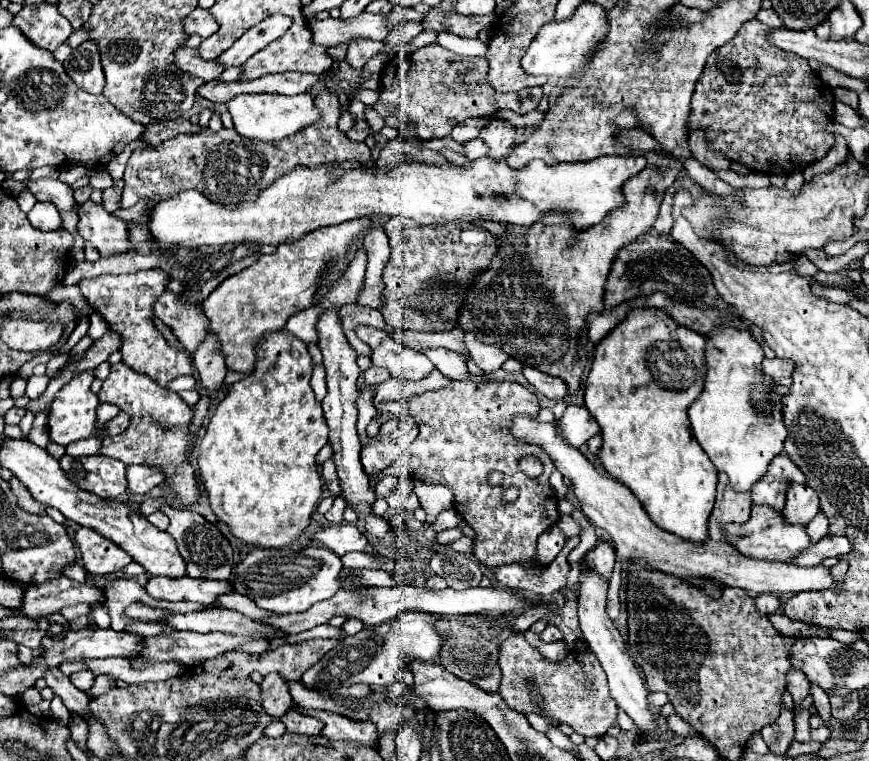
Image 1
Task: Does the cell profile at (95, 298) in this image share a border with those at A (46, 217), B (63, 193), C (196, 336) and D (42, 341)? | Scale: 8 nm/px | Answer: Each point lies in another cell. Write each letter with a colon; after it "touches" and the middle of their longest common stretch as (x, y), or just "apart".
A: apart
B: apart
C: touches (154, 303)
D: apart

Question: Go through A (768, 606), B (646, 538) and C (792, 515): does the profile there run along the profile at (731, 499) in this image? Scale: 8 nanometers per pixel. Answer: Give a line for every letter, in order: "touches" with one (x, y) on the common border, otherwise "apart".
A: apart
B: touches (717, 540)
C: apart

